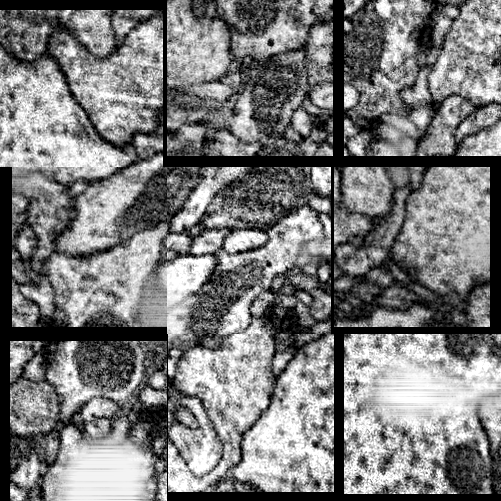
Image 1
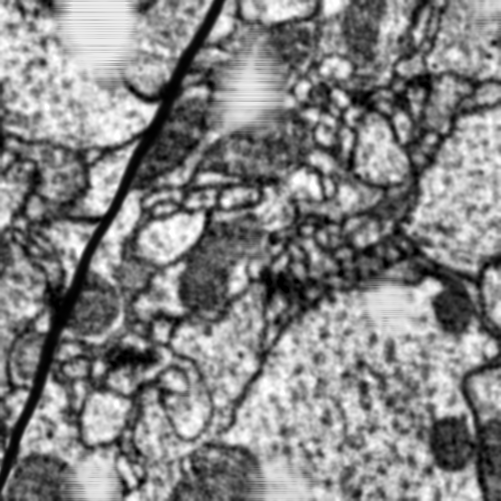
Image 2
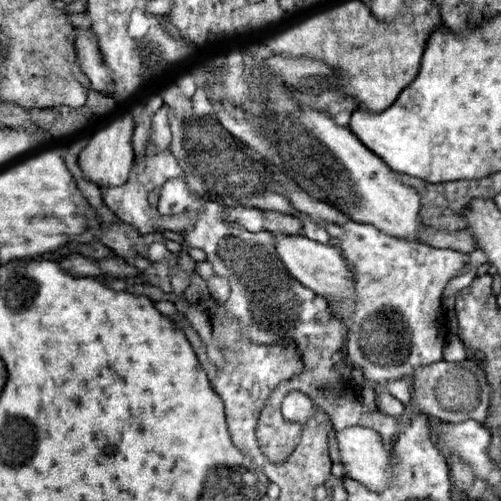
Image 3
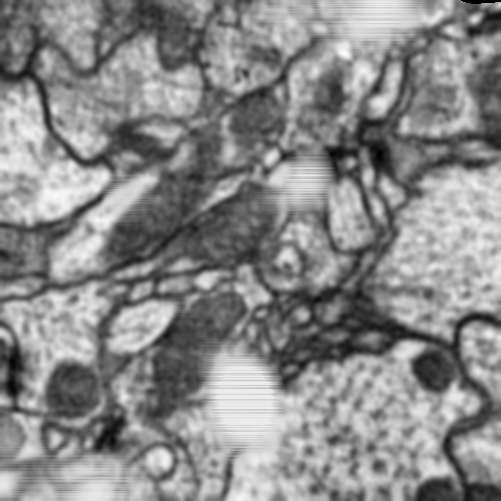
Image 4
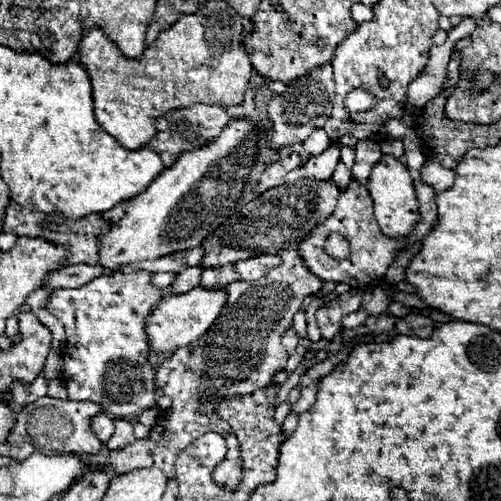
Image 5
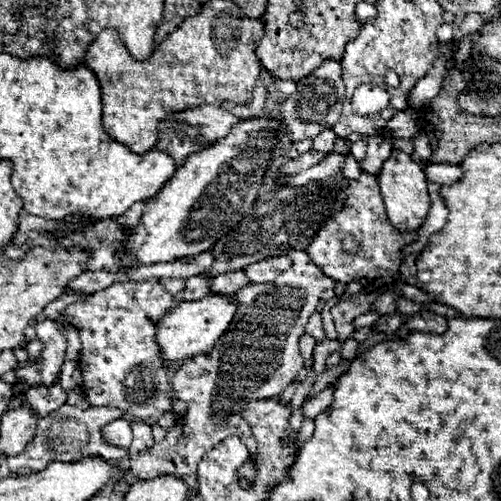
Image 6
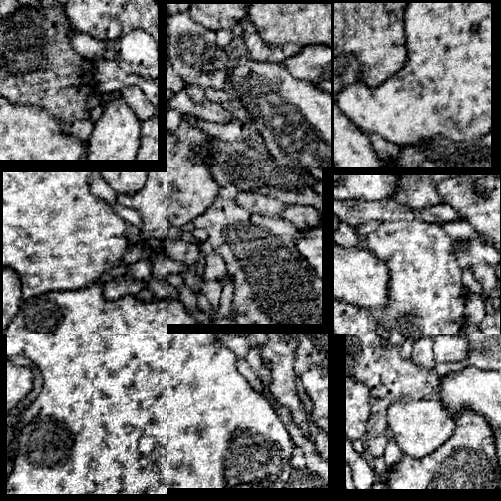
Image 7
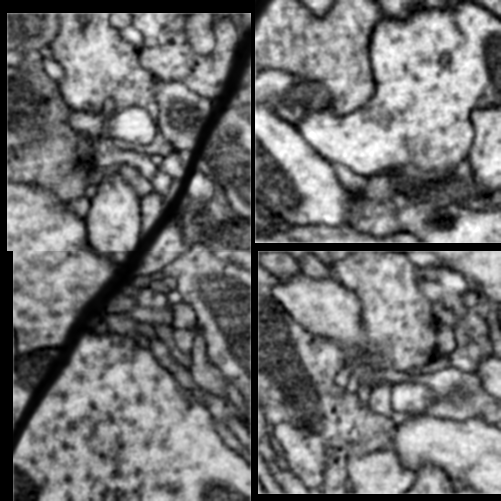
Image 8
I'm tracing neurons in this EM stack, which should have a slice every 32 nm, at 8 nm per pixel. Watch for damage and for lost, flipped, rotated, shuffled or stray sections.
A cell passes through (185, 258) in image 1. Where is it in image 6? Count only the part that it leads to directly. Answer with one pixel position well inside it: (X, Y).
(193, 329)

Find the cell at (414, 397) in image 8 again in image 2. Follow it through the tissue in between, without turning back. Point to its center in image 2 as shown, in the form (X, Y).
(69, 351)

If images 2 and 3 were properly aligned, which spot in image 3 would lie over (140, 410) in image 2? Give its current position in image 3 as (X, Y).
(325, 442)

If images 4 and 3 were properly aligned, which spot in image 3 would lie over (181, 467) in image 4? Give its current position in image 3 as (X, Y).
(274, 412)

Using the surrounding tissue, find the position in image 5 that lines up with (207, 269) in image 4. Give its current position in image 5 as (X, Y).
(255, 257)

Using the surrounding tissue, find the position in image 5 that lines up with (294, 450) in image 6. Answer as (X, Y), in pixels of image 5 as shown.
(274, 448)

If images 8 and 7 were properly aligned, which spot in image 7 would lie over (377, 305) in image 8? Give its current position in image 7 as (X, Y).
(408, 275)

